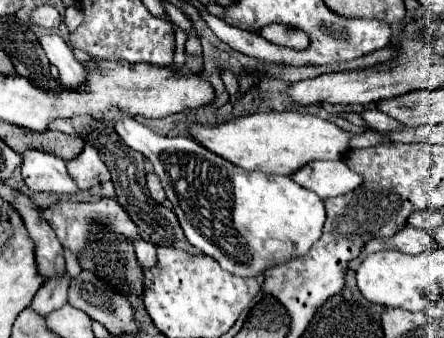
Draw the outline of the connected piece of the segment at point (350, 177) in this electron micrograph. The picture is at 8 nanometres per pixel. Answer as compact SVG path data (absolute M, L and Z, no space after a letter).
M342 160L310 162L310 166L302 166L302 170L298 170L298 174L290 174L290 178L320 198L340 196L362 184L362 178L354 174Z

